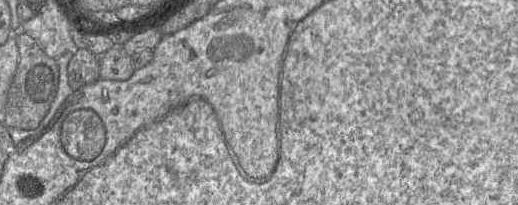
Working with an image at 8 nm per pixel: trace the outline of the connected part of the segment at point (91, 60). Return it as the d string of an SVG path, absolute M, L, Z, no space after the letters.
M78 49L68 67L68 83L73 91L100 78L100 57L88 49Z

